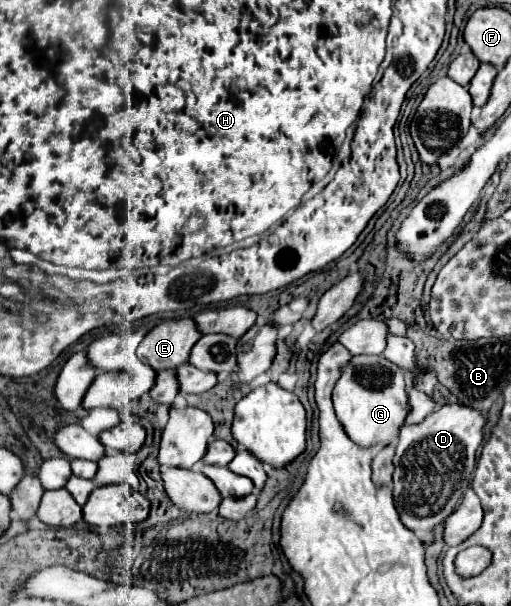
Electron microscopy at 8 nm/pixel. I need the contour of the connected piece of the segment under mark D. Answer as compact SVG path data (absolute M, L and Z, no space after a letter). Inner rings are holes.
M444 405L418 425L400 429L394 455L394 505L402 523L414 533L424 533L422 543L434 543L434 529L460 503L476 467L474 451L482 443L486 417L466 405ZM430 531L430 533L426 533Z

